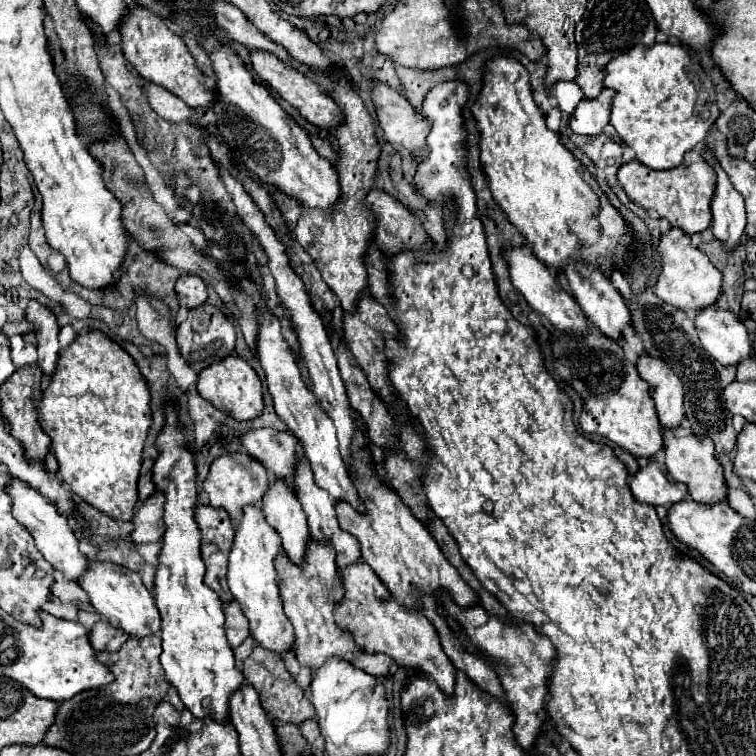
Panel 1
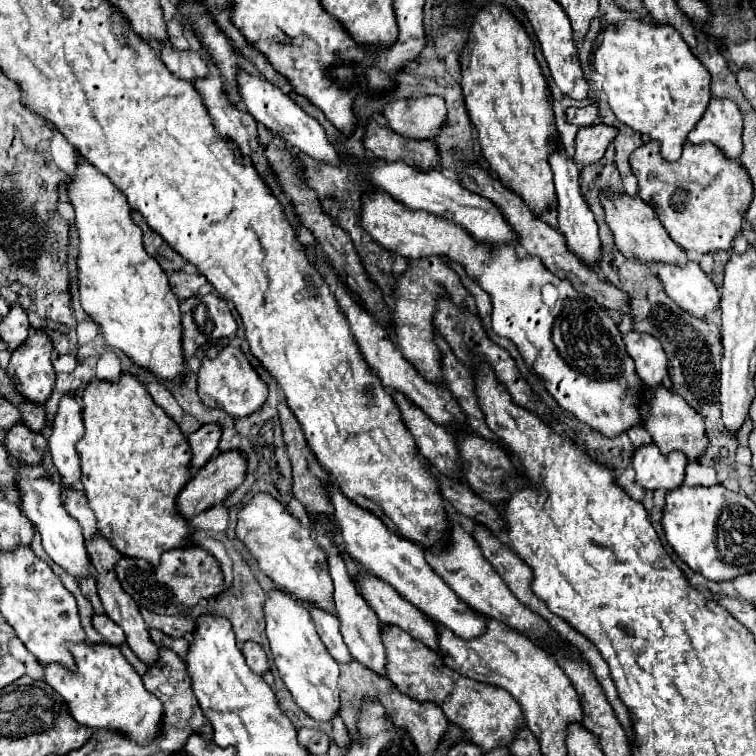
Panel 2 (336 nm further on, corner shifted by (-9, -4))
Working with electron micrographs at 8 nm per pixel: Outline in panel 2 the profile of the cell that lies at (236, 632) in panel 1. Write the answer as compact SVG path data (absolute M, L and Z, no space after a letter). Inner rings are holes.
M245 642L243 648L241 648L245 660L247 660L247 666L255 672L255 674L265 674L269 670L269 660L267 660L267 654L265 650L257 644L257 642Z

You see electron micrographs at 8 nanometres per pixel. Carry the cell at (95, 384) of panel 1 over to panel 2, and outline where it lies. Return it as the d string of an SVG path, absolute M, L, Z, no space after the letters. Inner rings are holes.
M123 374L119 382L93 380L81 398L85 404L85 436L77 442L77 452L81 456L81 482L89 506L95 512L97 528L123 556L143 558L151 566L159 566L163 552L193 544L193 526L175 506L175 498L191 478L191 448L187 436L131 374Z

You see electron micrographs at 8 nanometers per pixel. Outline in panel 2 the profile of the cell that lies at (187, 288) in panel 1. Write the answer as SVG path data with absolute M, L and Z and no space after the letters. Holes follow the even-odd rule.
M179 270L175 274L171 274L169 278L171 282L171 290L173 294L179 298L179 300L187 300L189 296L195 296L197 290L207 284L207 280L201 276L201 274L187 274L185 270Z

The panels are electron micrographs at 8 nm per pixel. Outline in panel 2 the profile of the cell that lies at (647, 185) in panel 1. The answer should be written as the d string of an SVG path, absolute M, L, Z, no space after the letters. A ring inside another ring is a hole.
M655 140L643 144L637 148L631 158L631 170L635 178L639 180L639 196L643 200L651 202L655 206L655 212L669 232L669 236L685 250L685 252L699 252L699 254L709 254L717 250L729 250L733 238L741 230L743 216L751 204L753 188L751 188L751 178L747 176L747 170L739 160L727 160L719 148L715 148L711 142L703 144L683 144L683 154L677 162L667 162L661 156L661 148Z

